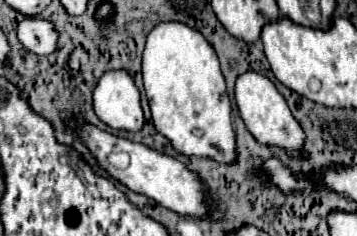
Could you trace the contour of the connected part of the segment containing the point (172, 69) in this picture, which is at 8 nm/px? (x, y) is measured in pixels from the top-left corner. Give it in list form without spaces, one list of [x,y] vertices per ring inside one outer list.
[[[181,21],[157,23],[147,35],[143,51],[143,85],[157,131],[163,133],[179,153],[211,157],[221,163],[231,163],[235,159],[235,131],[231,125],[231,103],[225,93],[225,79],[217,53],[201,31]]]

